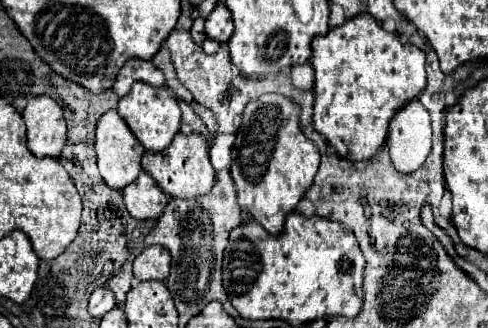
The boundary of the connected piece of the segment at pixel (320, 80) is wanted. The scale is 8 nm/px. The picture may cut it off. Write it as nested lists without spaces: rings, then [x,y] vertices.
[[[372,16],[348,18],[342,26],[312,40],[314,82],[314,128],[352,162],[368,160],[386,142],[388,124],[398,108],[418,98],[426,86],[426,54],[400,42],[398,34],[386,32]]]

